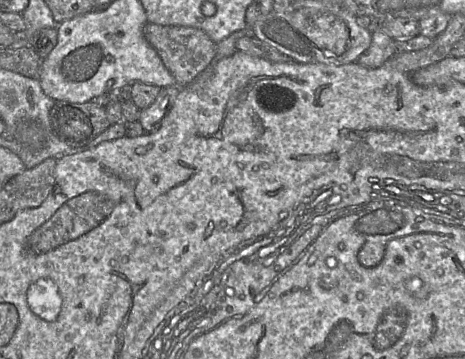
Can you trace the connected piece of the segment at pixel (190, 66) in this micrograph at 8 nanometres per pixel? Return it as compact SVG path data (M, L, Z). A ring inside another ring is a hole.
M148 22L143 28L143 34L147 42L157 51L180 88L191 84L211 65L216 55L217 44L198 28L164 26Z

